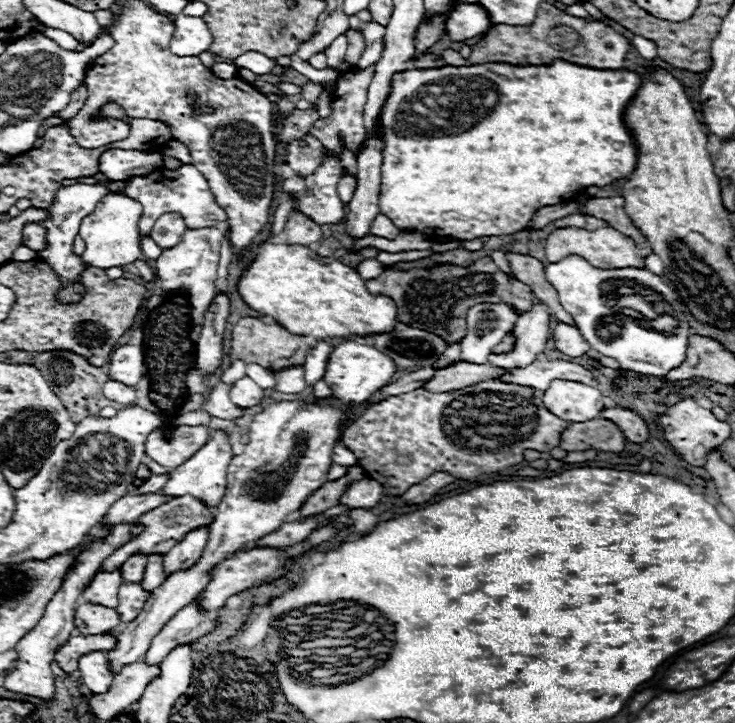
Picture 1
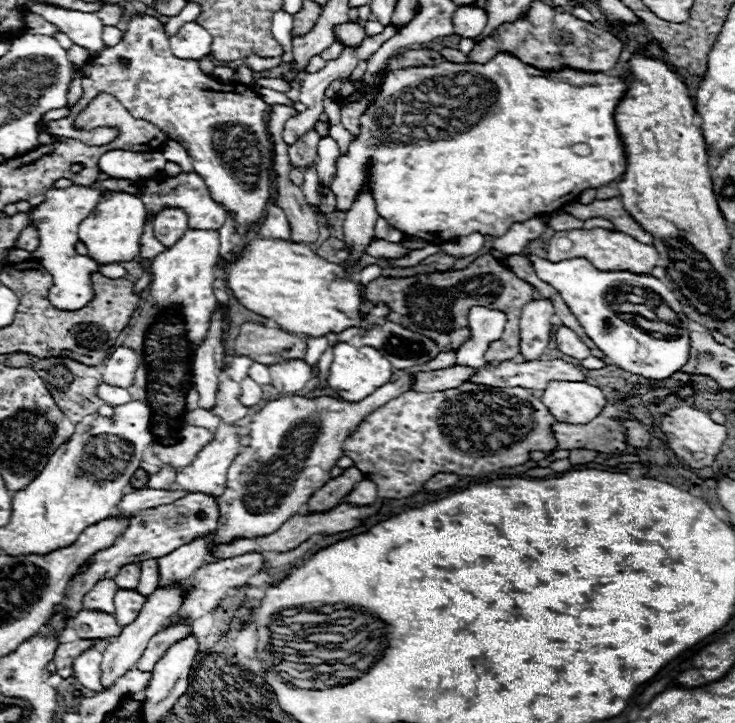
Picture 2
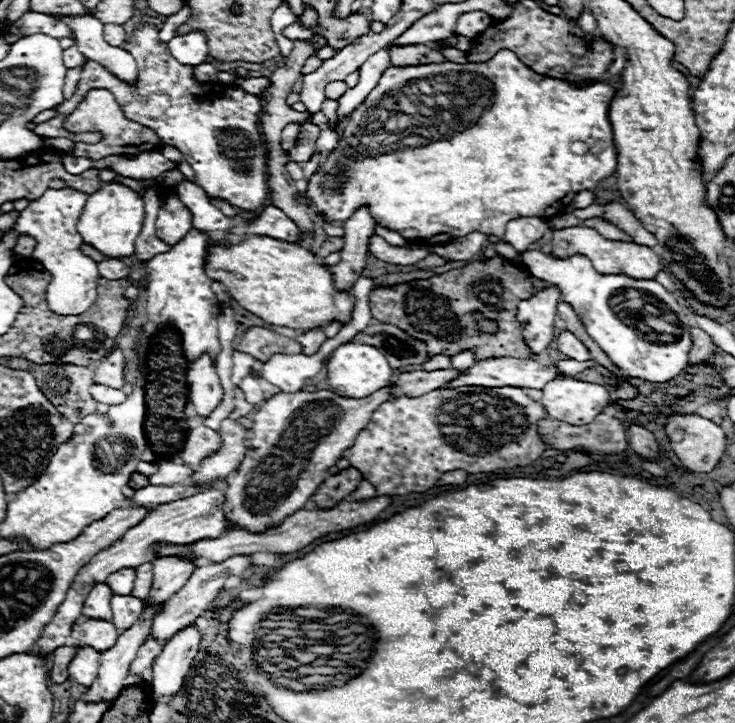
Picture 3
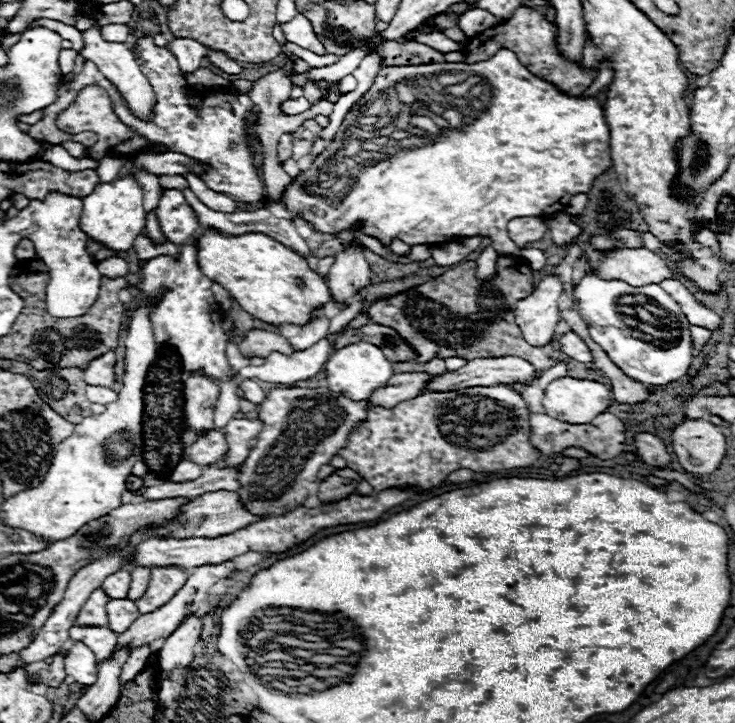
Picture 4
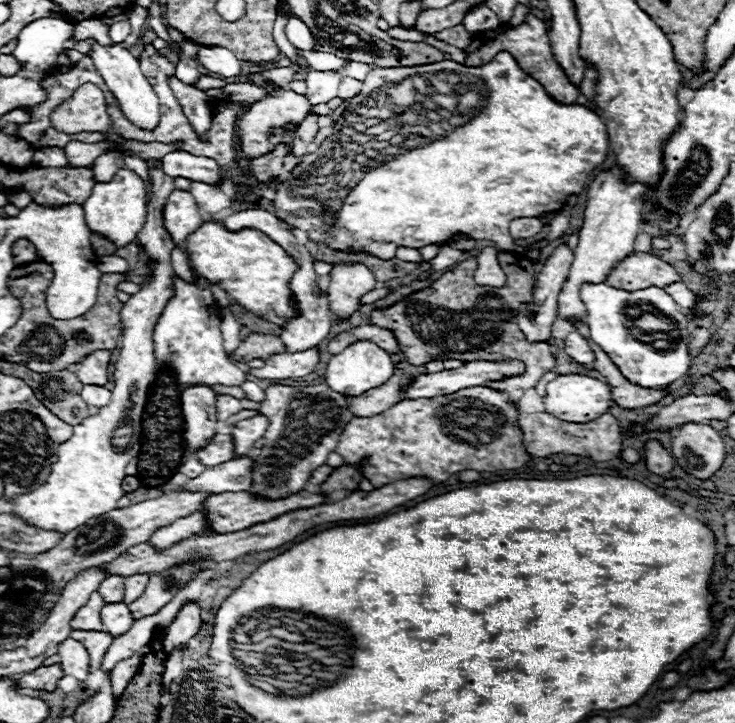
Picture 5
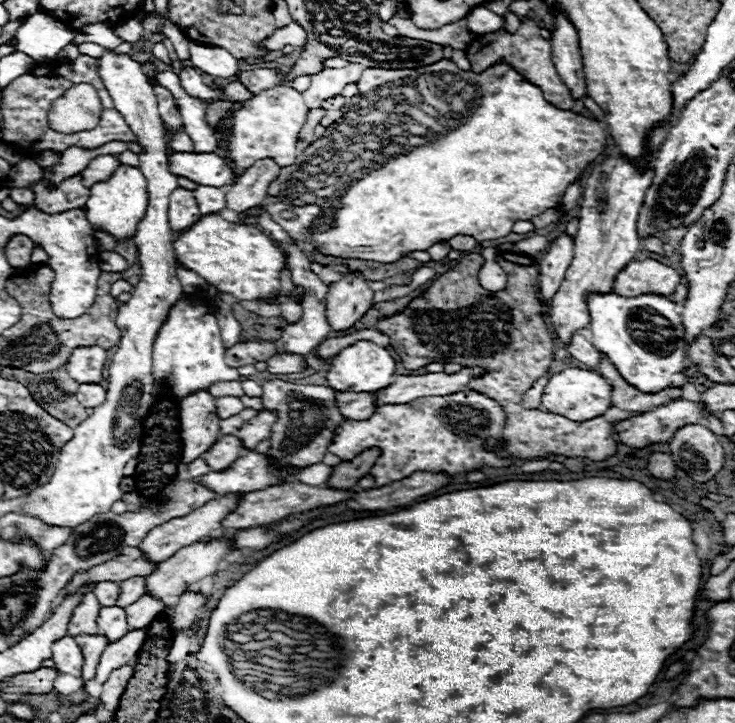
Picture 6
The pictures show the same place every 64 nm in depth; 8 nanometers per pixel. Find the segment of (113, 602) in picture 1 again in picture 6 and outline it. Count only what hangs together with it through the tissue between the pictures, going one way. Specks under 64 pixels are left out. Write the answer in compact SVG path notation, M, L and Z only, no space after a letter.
M88 592L82 600L82 604L74 610L72 618L70 618L70 636L78 636L78 634L100 634L100 628L96 624L96 618L98 618L98 612L100 612L100 602L98 598Z

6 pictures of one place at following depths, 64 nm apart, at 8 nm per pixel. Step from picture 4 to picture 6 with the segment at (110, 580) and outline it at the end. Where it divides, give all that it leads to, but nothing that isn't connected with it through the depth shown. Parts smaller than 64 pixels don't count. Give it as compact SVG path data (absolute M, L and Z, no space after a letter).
M98 582L94 588L94 594L98 594L98 600L102 602L102 606L114 606L120 594L118 582Z

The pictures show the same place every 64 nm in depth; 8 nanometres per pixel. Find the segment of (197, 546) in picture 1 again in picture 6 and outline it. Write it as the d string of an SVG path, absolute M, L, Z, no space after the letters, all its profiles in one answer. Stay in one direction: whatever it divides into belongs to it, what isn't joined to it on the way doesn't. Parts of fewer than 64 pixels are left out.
M148 592L142 598L138 598L138 602L126 606L126 616L128 616L128 622L130 622L130 630L148 626L162 612L164 606L166 604L160 598L154 598Z

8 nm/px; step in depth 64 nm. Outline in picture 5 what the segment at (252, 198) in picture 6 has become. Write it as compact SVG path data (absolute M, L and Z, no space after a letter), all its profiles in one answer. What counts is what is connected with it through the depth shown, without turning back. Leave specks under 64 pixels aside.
M278 144L278 148L270 156L260 156L252 160L250 164L250 174L258 180L260 186L266 188L266 182L270 176L282 176L282 158L286 156L288 148L286 144Z

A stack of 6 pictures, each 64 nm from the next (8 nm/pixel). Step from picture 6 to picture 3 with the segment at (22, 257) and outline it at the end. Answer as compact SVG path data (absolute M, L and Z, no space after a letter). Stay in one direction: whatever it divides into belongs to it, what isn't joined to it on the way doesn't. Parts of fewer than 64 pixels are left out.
M22 234L22 236L18 236L18 242L14 246L14 252L16 254L22 254L22 256L30 256L34 252L34 248L36 248L36 240L30 238L28 234Z

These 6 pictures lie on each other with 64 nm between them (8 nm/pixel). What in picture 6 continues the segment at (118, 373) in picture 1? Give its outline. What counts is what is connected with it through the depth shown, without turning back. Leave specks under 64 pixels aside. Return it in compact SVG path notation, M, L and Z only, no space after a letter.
M78 348L66 362L64 370L80 384L86 382L102 382L102 370L106 364L104 348Z

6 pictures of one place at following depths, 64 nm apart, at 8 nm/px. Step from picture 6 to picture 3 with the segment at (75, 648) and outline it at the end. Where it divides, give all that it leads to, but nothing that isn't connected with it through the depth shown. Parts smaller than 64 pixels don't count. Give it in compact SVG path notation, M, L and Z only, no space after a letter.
M82 646L78 650L78 654L74 656L74 660L70 662L70 668L68 668L70 678L74 678L78 684L90 688L98 676L98 658L102 658L102 656L94 648Z

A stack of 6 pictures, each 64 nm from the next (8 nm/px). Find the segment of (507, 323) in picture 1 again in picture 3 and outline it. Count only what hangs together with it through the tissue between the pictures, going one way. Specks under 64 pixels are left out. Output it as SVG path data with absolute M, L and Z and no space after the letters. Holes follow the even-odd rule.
M476 312L476 326L478 326L478 330L484 332L484 334L496 334L496 332L498 332L496 320L488 320L488 318L484 318L484 316L478 314L478 312ZM464 350L464 352L460 352L460 354L456 354L456 356L452 356L452 368L468 368L468 366L474 366L478 362L478 358L474 356L474 352L470 352L470 350Z

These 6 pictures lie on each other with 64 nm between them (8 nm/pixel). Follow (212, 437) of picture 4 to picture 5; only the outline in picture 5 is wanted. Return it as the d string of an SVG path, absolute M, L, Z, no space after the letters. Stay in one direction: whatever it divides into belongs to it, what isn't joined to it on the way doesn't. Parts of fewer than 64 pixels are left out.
M214 434L214 438L200 450L196 450L196 458L204 466L218 466L234 458L234 444L232 436L228 434Z

